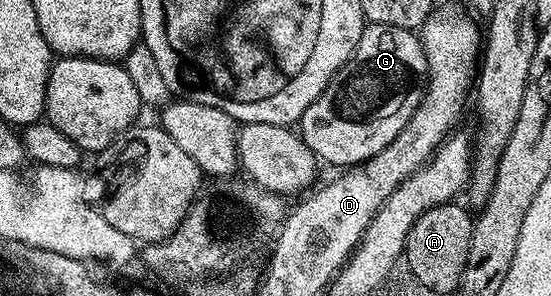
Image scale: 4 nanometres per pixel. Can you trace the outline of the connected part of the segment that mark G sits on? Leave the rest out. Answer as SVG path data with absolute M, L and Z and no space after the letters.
M366 23L350 60L334 74L320 97L316 97L316 101L304 109L300 120L302 140L323 164L331 163L337 169L365 164L367 159L385 149L398 136L400 129L404 129L404 125L408 125L412 113L422 103L426 76L426 54L421 38L415 32L396 29L392 25Z

